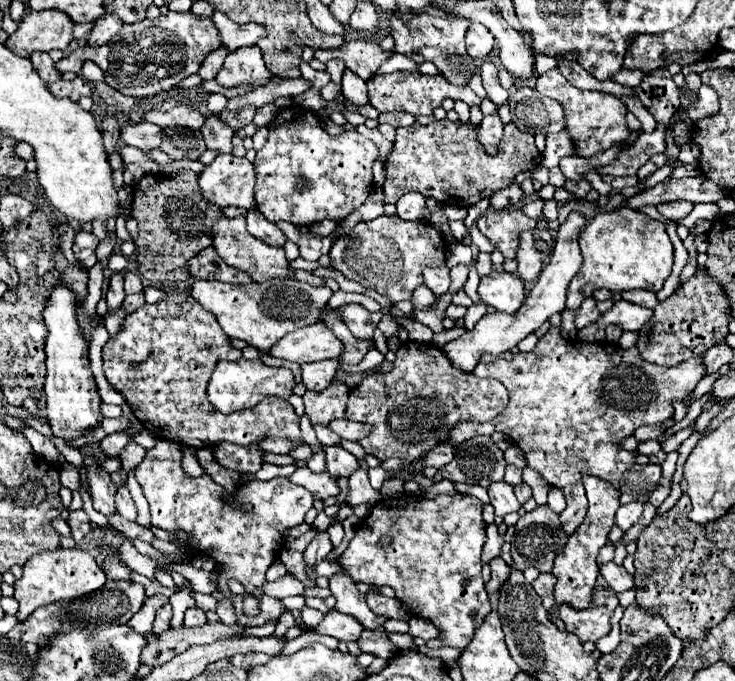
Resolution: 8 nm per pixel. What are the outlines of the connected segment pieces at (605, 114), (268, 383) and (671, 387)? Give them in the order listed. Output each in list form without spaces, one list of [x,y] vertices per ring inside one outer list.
[[[553,68],[537,78],[537,90],[549,98],[555,98],[563,110],[565,110],[565,122],[567,130],[573,138],[577,138],[577,156],[593,156],[595,152],[603,152],[611,148],[613,144],[625,140],[629,136],[625,114],[627,106],[613,94],[605,92],[583,92],[575,86],[571,86],[565,76],[559,72],[559,68]]]
[[[239,358],[235,362],[229,360],[219,360],[215,372],[211,374],[209,380],[209,400],[211,404],[221,410],[223,414],[235,412],[235,410],[245,410],[245,408],[253,408],[257,406],[267,394],[277,394],[281,398],[289,398],[291,390],[295,386],[293,380],[293,372],[287,368],[275,368],[275,366],[267,366],[261,360],[245,360]]]
[[[553,316],[549,318],[551,328],[543,338],[539,338],[537,346],[531,352],[519,352],[513,360],[495,360],[495,362],[481,362],[473,370],[481,378],[497,378],[507,390],[509,390],[509,404],[497,416],[485,424],[473,424],[473,422],[461,422],[453,432],[449,434],[447,444],[461,444],[477,434],[489,436],[494,432],[503,432],[509,436],[527,458],[527,468],[539,472],[551,486],[559,488],[567,500],[567,508],[559,514],[561,526],[567,534],[571,534],[585,518],[587,512],[587,498],[581,484],[583,474],[593,474],[615,488],[619,488],[621,474],[635,464],[635,454],[619,448],[619,442],[627,436],[631,436],[639,426],[645,424],[661,424],[673,416],[673,402],[675,400],[689,400],[697,382],[707,374],[703,356],[689,358],[677,366],[657,366],[649,364],[641,358],[637,348],[619,348],[617,344],[587,344],[579,340],[565,340],[561,336],[559,324],[561,318]]]

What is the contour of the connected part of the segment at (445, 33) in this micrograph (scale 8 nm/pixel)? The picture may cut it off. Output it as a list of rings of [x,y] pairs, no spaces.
[[[421,14],[413,24],[401,24],[401,20],[391,20],[391,36],[395,40],[393,52],[405,54],[407,58],[421,62],[433,62],[439,72],[453,84],[463,86],[471,74],[475,74],[479,68],[475,62],[469,60],[465,52],[465,32],[469,28],[471,20],[465,20],[463,16],[429,16]]]

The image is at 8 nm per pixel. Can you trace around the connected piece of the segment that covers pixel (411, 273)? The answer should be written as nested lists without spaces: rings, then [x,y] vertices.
[[[379,216],[369,222],[359,222],[349,236],[337,238],[329,250],[331,266],[337,268],[345,278],[371,288],[391,302],[409,300],[413,288],[423,282],[421,270],[425,266],[445,264],[447,244],[425,220],[409,222],[399,216]]]

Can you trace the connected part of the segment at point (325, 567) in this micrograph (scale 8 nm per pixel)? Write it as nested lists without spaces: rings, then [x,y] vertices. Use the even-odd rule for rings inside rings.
[[[323,561],[315,565],[317,576],[326,576],[330,578],[334,574],[341,572],[342,566],[336,562]]]

